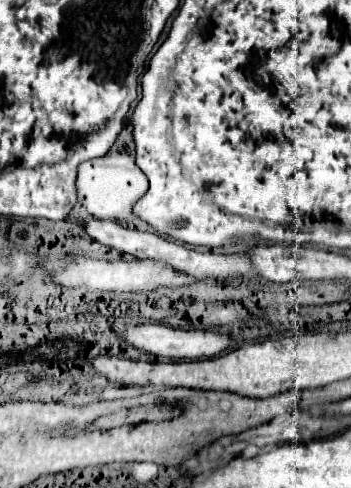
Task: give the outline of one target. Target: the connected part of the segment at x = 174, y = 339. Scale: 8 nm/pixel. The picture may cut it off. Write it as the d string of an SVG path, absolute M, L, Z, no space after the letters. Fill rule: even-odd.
M141 324L141 326L127 326L121 334L121 340L125 344L131 344L143 352L149 352L153 356L161 358L189 358L189 360L201 360L201 358L213 358L221 350L229 346L229 338L215 332L197 332L197 330L181 330L171 328L163 324Z

